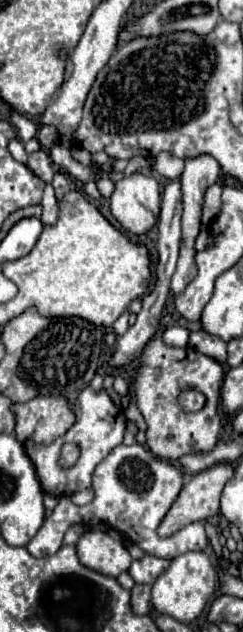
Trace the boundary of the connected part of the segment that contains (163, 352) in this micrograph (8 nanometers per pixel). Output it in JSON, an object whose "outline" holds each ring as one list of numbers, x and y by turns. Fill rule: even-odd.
{"outline":[[158,330,146,344,140,356,140,368,132,378,132,392,138,410,146,420,146,446,150,452,168,462,176,462,184,454,208,452,216,446,220,434,220,386,224,378,224,368,220,362,206,354,200,354,192,346,174,348,162,342,162,332],[194,388,206,396,206,404,198,412,184,412,178,404,182,390],[182,420,182,422,170,422]]}

